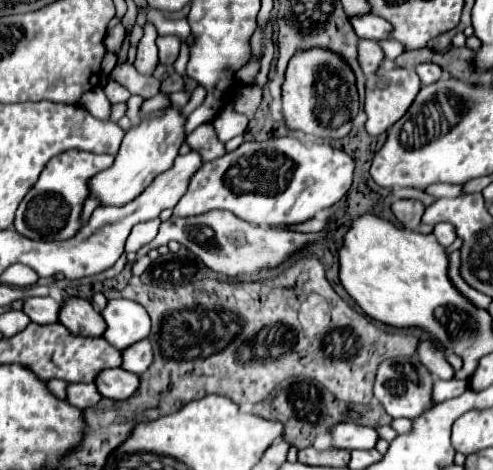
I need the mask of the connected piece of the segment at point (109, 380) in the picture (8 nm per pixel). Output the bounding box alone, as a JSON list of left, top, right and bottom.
[95,369,139,399]

